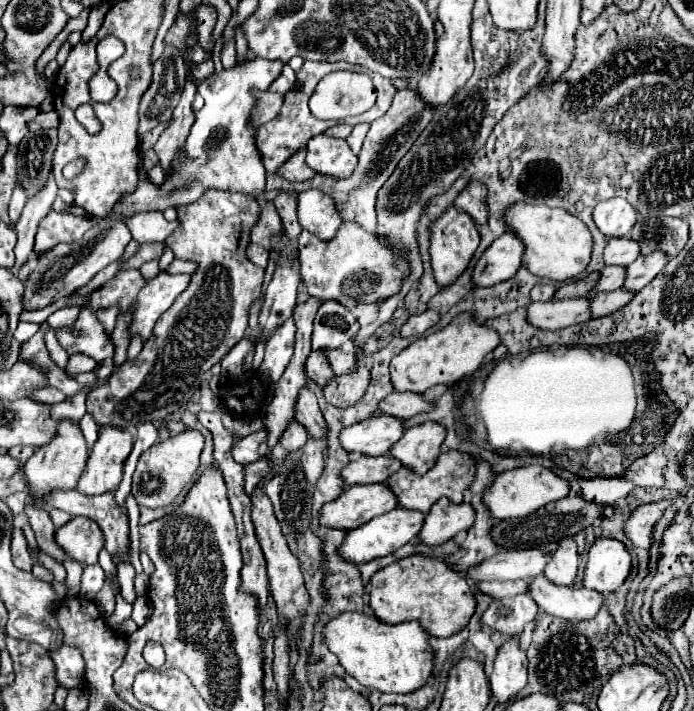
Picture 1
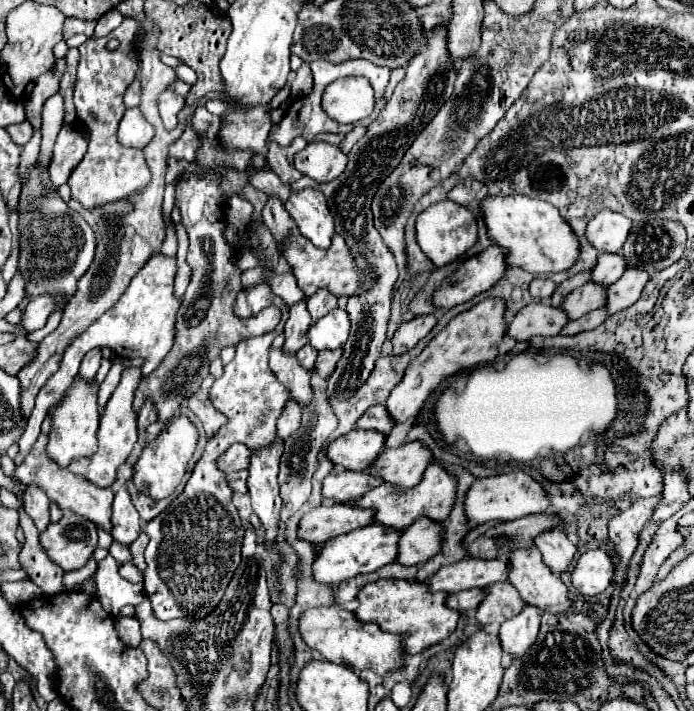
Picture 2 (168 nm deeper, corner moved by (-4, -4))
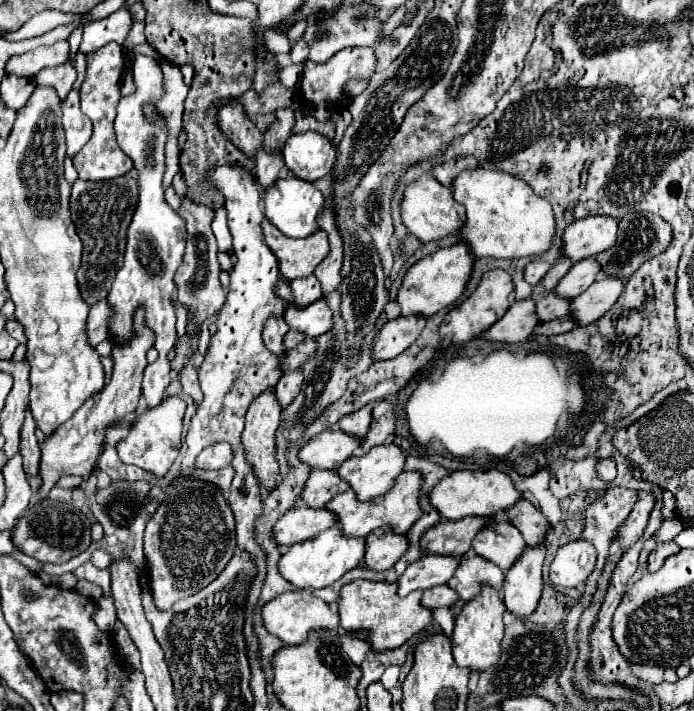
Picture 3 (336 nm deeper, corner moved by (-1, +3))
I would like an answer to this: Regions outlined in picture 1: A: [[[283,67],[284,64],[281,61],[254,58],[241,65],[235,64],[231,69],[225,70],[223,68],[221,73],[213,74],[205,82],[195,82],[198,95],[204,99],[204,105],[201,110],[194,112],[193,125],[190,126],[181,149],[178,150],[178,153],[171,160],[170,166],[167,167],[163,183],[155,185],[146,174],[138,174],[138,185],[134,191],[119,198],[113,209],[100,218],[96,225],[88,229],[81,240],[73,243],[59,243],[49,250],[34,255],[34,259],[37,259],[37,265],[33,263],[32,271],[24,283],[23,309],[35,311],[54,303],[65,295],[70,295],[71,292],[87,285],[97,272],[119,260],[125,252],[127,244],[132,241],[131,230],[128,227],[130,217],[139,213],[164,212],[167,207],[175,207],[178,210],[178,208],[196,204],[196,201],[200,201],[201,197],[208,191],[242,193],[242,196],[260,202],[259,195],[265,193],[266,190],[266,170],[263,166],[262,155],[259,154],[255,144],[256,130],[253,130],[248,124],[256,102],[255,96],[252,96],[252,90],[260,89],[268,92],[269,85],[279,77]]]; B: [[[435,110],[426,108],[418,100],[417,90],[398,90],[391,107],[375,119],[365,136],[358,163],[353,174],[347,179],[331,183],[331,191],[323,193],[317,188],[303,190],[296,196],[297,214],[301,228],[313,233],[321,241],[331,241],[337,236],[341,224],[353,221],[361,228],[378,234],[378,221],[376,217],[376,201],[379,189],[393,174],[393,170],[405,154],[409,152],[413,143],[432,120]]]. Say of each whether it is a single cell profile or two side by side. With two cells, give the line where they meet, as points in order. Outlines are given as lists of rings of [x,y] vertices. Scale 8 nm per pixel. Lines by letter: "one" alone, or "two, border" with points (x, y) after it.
A: one
B: two, border (326, 194), (334, 201), (340, 217), (344, 221)

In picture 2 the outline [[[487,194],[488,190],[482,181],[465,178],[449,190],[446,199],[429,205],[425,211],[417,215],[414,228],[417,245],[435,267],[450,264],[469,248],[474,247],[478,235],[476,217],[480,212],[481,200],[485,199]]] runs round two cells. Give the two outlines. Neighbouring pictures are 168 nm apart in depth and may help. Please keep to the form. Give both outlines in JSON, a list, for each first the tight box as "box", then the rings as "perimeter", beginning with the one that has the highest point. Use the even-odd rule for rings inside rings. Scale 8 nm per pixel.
[{"box":[447,178,488,214],"perimeter":[[[465,178],[464,181],[458,182],[457,185],[449,190],[447,198],[478,214],[480,212],[481,200],[485,199],[487,194],[488,190],[482,181]]]},{"box":[414,198,478,267],"perimeter":[[[449,198],[433,203],[417,215],[414,228],[417,245],[435,267],[444,267],[465,254],[469,248],[474,247],[478,235],[476,217],[477,213],[454,203]]]}]

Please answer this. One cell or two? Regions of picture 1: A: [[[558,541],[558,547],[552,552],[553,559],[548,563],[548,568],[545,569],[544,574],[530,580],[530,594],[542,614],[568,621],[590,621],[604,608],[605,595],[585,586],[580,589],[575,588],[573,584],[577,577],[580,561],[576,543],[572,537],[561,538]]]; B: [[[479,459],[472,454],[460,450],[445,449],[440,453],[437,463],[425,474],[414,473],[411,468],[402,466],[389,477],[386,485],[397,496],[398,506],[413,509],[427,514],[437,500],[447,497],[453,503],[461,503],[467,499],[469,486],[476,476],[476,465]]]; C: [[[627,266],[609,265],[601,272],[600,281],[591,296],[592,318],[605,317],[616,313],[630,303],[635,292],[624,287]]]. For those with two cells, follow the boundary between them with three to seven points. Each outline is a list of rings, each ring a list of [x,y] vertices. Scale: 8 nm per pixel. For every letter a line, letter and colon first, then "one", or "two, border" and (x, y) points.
A: two, border (544, 573), (555, 584), (574, 588)
B: one
C: two, border (623, 287), (598, 291), (593, 295)

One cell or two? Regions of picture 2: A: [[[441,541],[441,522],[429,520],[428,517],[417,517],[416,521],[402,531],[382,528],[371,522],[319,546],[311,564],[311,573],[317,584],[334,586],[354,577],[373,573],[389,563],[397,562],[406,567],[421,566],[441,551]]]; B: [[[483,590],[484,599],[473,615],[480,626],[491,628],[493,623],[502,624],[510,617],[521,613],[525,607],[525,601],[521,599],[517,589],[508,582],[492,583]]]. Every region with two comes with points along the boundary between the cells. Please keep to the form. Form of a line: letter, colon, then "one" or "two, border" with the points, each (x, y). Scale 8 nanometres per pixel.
A: two, border (399, 531), (396, 546), (394, 561)
B: one

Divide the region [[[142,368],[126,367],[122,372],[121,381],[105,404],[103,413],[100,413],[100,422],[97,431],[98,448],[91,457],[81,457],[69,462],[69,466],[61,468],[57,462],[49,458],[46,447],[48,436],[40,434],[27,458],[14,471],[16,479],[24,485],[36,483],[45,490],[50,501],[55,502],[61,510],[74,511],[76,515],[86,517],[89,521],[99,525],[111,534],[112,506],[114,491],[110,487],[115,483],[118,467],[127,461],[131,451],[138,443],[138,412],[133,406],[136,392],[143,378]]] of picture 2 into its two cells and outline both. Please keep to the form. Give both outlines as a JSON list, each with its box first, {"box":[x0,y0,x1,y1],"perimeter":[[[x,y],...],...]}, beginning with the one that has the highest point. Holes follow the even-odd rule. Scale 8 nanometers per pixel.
[{"box":[66,366,143,488],"perimeter":[[[131,366],[124,369],[120,383],[113,391],[111,399],[105,404],[103,413],[100,413],[97,451],[91,457],[81,457],[70,461],[69,466],[66,467],[70,473],[86,477],[97,487],[110,488],[115,483],[118,467],[127,461],[131,451],[138,443],[138,412],[136,412],[133,403],[136,400],[136,392],[143,376],[142,368]]]},{"box":[14,434,114,534],"perimeter":[[[40,434],[34,447],[31,448],[27,458],[19,464],[14,471],[16,479],[24,485],[36,483],[41,489],[45,490],[50,501],[55,502],[61,510],[74,511],[76,515],[86,517],[89,521],[99,525],[111,534],[112,525],[112,506],[114,502],[114,491],[109,487],[97,487],[95,484],[88,481],[86,477],[74,475],[67,468],[61,468],[57,462],[49,458],[46,447],[48,445],[48,436]]]}]

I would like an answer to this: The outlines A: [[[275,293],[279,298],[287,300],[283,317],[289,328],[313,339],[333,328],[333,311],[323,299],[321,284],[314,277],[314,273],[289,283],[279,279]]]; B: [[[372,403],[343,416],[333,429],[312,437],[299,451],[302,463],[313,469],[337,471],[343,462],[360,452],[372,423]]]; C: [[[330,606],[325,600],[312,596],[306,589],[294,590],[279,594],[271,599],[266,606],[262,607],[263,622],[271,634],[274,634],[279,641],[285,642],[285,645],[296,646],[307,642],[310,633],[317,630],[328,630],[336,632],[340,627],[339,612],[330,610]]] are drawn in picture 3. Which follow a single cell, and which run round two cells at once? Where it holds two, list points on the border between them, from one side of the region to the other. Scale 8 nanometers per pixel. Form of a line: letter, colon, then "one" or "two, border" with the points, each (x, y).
A: two, border (289, 283), (292, 302), (299, 307), (304, 307), (316, 299), (322, 299)
B: two, border (336, 426), (344, 432), (362, 438)
C: one

